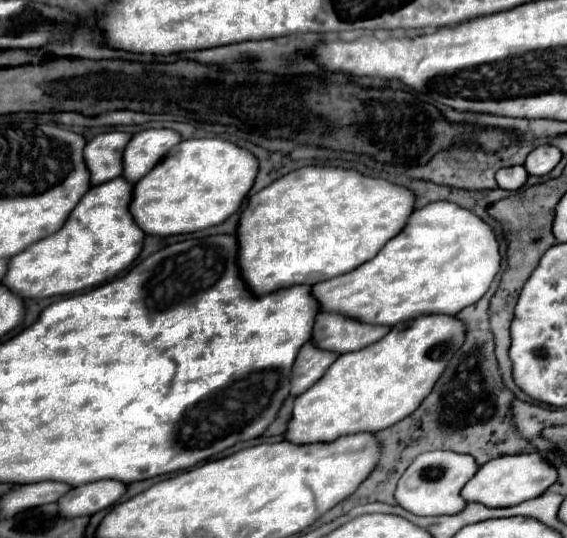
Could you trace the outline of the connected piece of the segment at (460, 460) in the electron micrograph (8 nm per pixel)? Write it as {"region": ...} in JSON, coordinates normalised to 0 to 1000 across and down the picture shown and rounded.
{"region":[[[795,838],[746,842],[721,864],[721,872],[704,890],[697,909],[697,931],[711,946],[739,961],[813,954],[813,946],[820,946],[820,931],[810,920],[810,913],[841,879],[841,872],[845,868],[834,857],[834,849],[824,849],[813,842],[795,842]]]}

